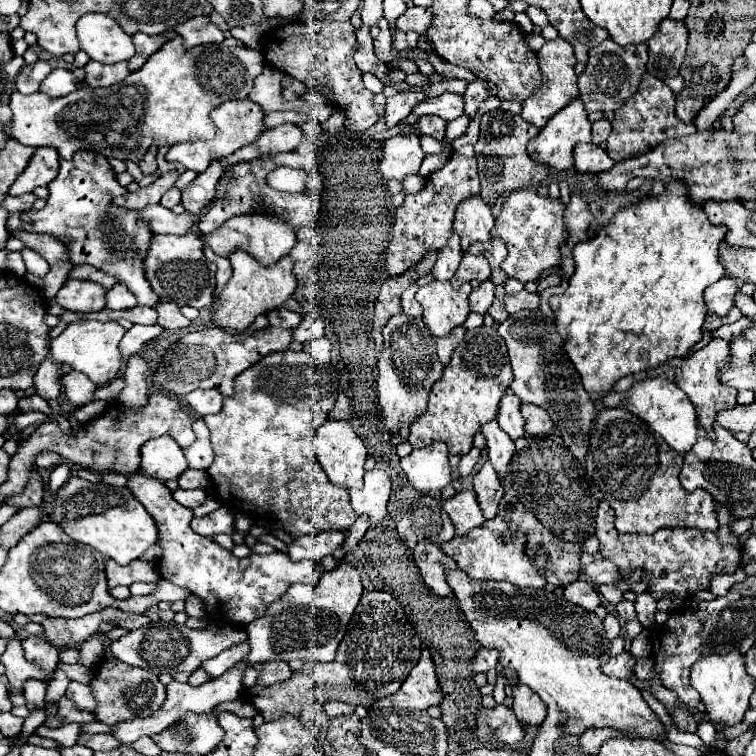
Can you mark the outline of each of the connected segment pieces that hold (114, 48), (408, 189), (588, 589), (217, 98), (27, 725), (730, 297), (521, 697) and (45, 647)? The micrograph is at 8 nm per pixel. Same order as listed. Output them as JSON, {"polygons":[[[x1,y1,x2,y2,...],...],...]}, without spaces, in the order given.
{"polygons":[[[86,13,76,23,80,49,88,53,90,59,100,63,128,61,134,55,134,45,130,35,110,17,102,13]],[[408,175,404,181,402,181,402,191,404,193,418,193,426,183,426,177,422,175]],[[578,579,570,585,564,587,564,597,568,601,572,601,574,605,580,605,582,609,586,611,594,611,598,605,600,605,600,595,596,593,596,589,584,581,584,579]],[[174,37,162,45,142,69,132,71,122,83,112,87,76,89,60,99,46,97,44,93,22,95,14,91,10,99,10,135,24,145,50,145,66,161,70,161,78,149,90,149,104,157,138,163,154,139,160,145,212,139,216,127,210,111,230,99,248,99,252,81,262,69,262,53,246,45,226,47,224,43,210,43,184,49,182,39]],[[36,708,34,712,25,719,20,737,29,737,34,730,41,726,46,719,46,712,44,709]],[[722,277,714,285,710,285,710,289,704,291,708,311,712,311,720,317,726,317,736,303,736,293,738,293,736,281,730,277]],[[526,685,514,687,514,713,526,727,538,727,542,725,546,717,546,705,540,701,540,697]],[[26,637,22,641,26,659,36,663,44,673,46,673,46,683,52,679,56,665,58,665,58,649,54,645,50,645,44,637]]]}

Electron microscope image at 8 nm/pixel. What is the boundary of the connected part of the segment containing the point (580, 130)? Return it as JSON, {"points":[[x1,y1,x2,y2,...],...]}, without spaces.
{"points":[[580,99,568,103,562,111,558,111,550,121,548,125,528,143,528,155,536,161,536,163,542,163,550,169,556,169,556,171,568,171,574,167,574,155,572,155,572,149,576,143,580,141,590,141,590,121,588,121,588,113,582,105]]}

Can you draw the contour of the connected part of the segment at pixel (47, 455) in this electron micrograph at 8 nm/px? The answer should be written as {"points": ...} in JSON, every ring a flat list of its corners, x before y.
{"points":[[44,451,44,453,38,453,38,457,36,457,38,469,52,469,60,463,62,463,62,457,58,457,58,453,54,453,54,451]]}

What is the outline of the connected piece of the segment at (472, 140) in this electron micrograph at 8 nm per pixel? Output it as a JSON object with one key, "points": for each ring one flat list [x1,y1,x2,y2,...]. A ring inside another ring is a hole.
{"points":[[481,117,472,119,467,127,467,130,458,137,458,139,455,139,452,142,453,150,458,150,466,145,474,145,479,137,479,127,481,122]]}

